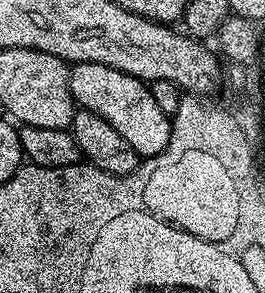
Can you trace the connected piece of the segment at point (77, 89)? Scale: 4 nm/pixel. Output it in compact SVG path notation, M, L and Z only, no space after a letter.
M101 63L72 64L70 70L71 94L79 109L93 111L93 115L101 115L105 123L113 123L114 129L133 146L140 158L156 157L167 149L171 117L157 107L157 99L153 99L148 82L138 81L133 75L125 75L125 71Z

